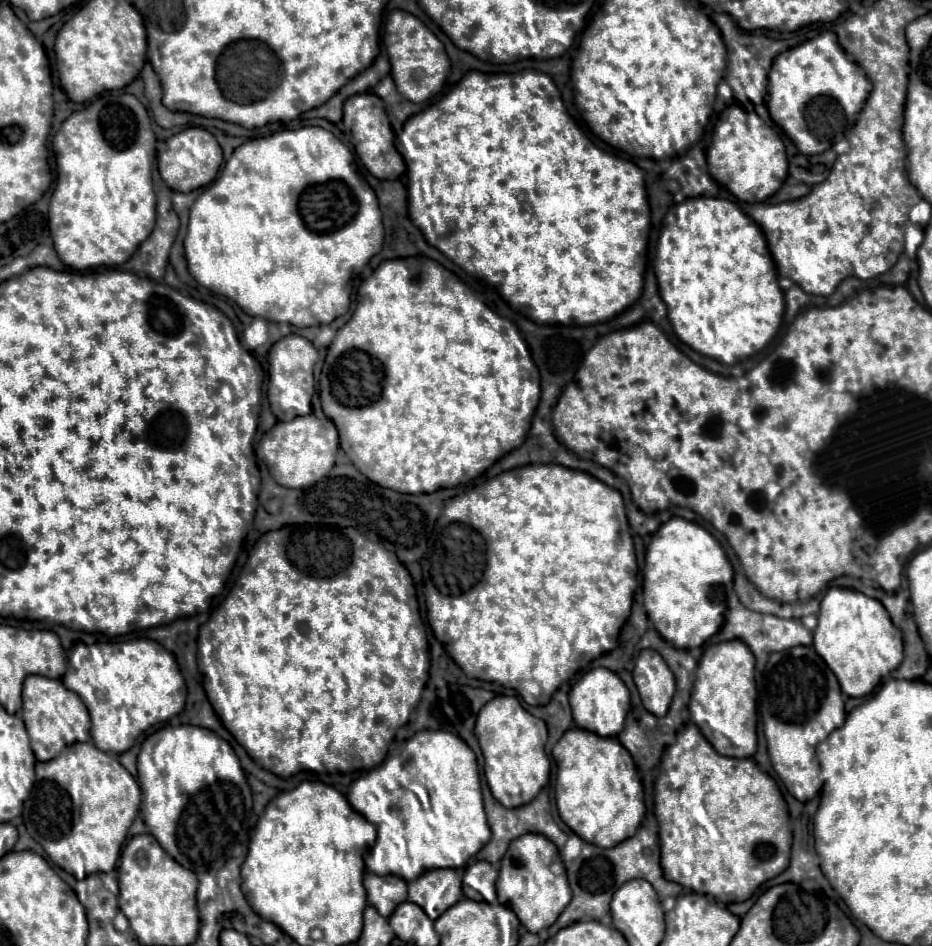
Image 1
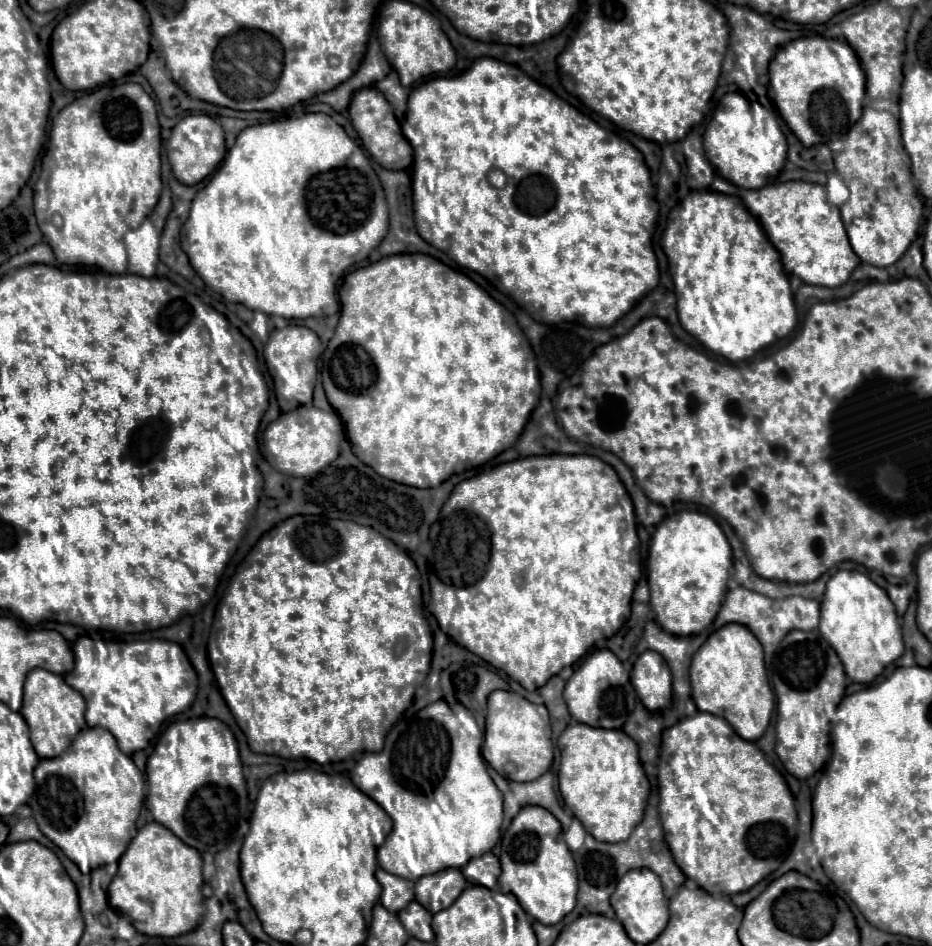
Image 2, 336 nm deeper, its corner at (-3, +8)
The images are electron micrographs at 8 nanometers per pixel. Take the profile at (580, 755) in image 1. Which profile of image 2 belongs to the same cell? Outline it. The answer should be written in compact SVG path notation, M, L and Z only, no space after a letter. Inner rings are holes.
M572 722L558 738L561 751L558 786L564 804L600 842L622 842L642 822L650 792L636 742L622 730L602 730Z

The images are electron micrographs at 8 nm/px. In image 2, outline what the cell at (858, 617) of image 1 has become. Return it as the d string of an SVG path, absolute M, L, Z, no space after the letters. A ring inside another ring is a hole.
M840 570L828 580L820 604L820 634L836 650L846 676L860 684L874 682L904 652L902 628L892 600L866 574L856 570Z

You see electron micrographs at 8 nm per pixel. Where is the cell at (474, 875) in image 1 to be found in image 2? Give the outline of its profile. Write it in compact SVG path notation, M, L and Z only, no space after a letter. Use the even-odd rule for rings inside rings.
M484 854L480 858L472 858L464 868L462 874L472 884L486 886L496 890L496 880L500 876L500 862L494 854Z

